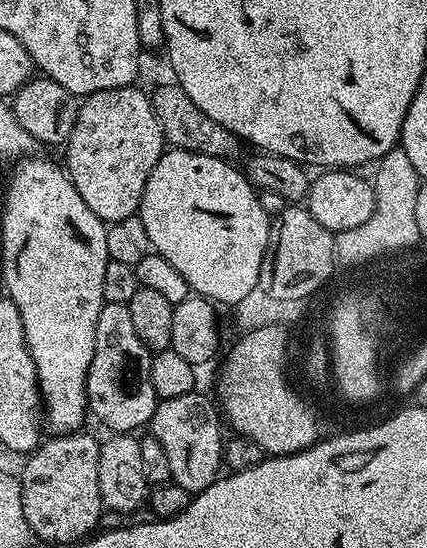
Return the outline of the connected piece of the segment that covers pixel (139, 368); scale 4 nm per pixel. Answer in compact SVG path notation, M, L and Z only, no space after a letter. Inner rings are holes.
M106 302L97 315L97 339L93 347L93 363L87 376L87 408L112 434L134 434L148 424L155 413L157 398L151 378L153 353L137 339L127 304Z

